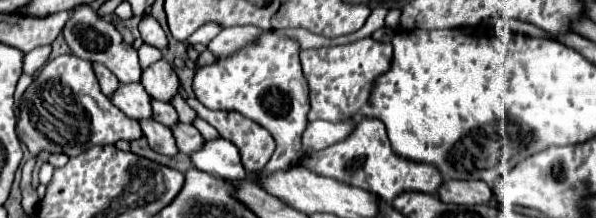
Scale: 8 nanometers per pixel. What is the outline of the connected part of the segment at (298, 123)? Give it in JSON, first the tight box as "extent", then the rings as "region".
{"extent":[193,31,309,173],"region":[[[263,31],[243,51],[235,51],[229,59],[217,59],[213,65],[197,69],[193,79],[193,93],[205,107],[237,111],[273,135],[277,149],[263,169],[265,173],[289,169],[301,159],[301,135],[307,127],[309,113],[309,87],[301,73],[299,53],[301,47],[295,39]]]}

